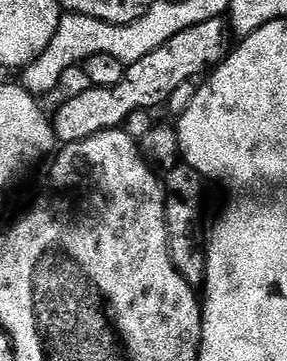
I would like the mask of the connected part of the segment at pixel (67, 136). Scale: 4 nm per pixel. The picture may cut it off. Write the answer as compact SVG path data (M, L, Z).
M224 18L191 25L191 29L183 29L183 33L175 33L171 41L159 45L155 53L147 53L143 61L128 64L119 85L92 87L80 97L65 99L62 107L51 115L58 144L78 143L87 137L95 137L95 133L118 130L133 115L149 113L160 103L161 106L168 104L171 93L175 93L179 85L194 82L198 78L196 75L204 76L225 59L231 50L229 35L231 27Z

